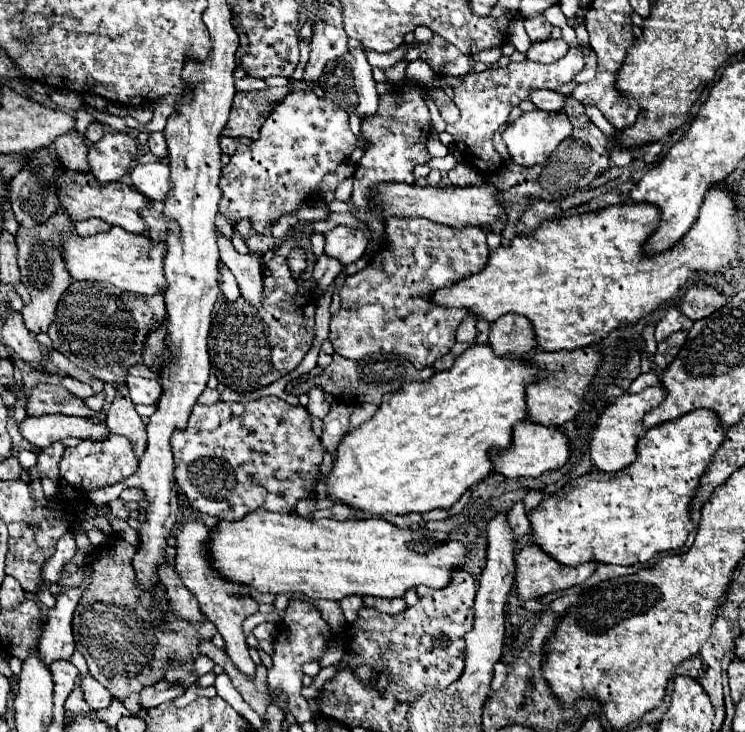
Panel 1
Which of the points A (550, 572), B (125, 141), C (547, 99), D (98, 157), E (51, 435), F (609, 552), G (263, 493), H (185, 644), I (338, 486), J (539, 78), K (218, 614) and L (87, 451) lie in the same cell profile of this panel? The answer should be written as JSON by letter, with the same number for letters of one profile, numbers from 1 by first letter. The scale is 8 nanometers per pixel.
{"A":1,"B":2,"C":3,"D":2,"E":4,"F":5,"G":6,"H":7,"I":8,"J":9,"K":10,"L":11}

